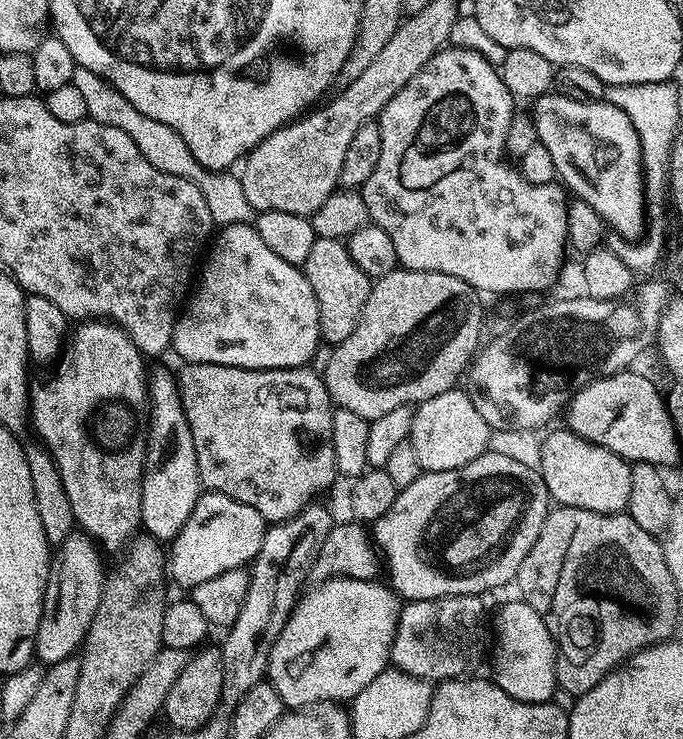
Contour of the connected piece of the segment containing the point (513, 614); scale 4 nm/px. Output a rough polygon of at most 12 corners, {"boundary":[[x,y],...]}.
{"boundary":[[523,600],[492,621],[493,683],[527,704],[557,691],[556,643]]}

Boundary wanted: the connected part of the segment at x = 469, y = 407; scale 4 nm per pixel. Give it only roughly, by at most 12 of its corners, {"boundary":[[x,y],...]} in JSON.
{"boundary":[[464,392],[417,405],[414,450],[424,472],[489,451],[486,417]]}

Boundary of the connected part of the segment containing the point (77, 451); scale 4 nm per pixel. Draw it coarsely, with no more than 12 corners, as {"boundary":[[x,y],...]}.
{"boundary":[[80,322],[30,392],[77,525],[137,535],[150,447],[146,357]]}

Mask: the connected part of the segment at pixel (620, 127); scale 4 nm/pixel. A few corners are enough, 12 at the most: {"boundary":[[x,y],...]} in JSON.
{"boundary":[[606,100],[533,101],[535,139],[573,193],[646,188],[640,139]]}

